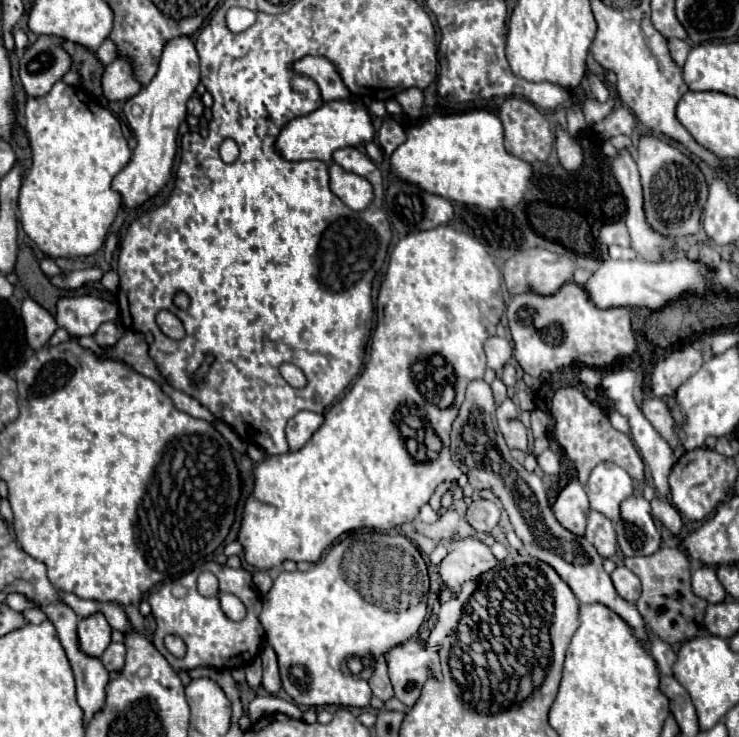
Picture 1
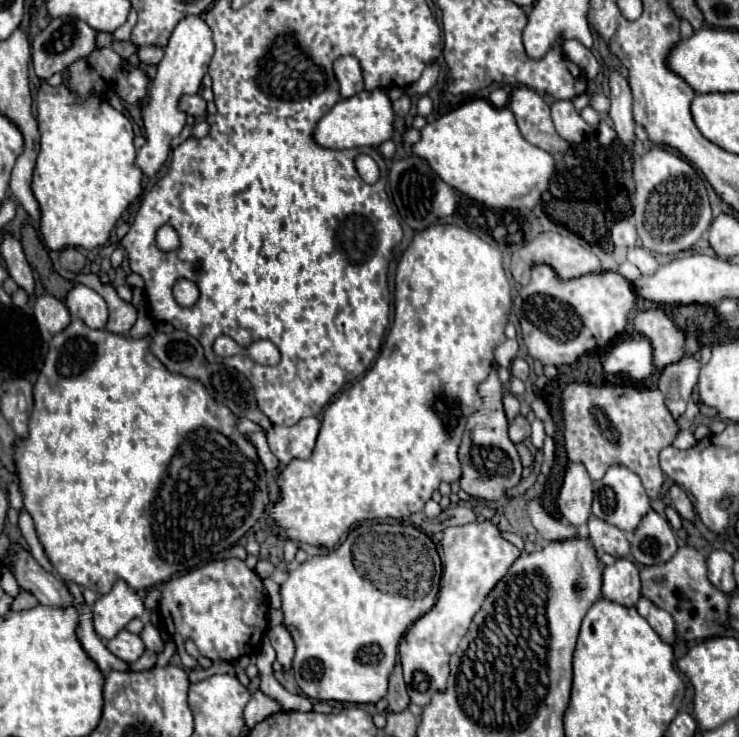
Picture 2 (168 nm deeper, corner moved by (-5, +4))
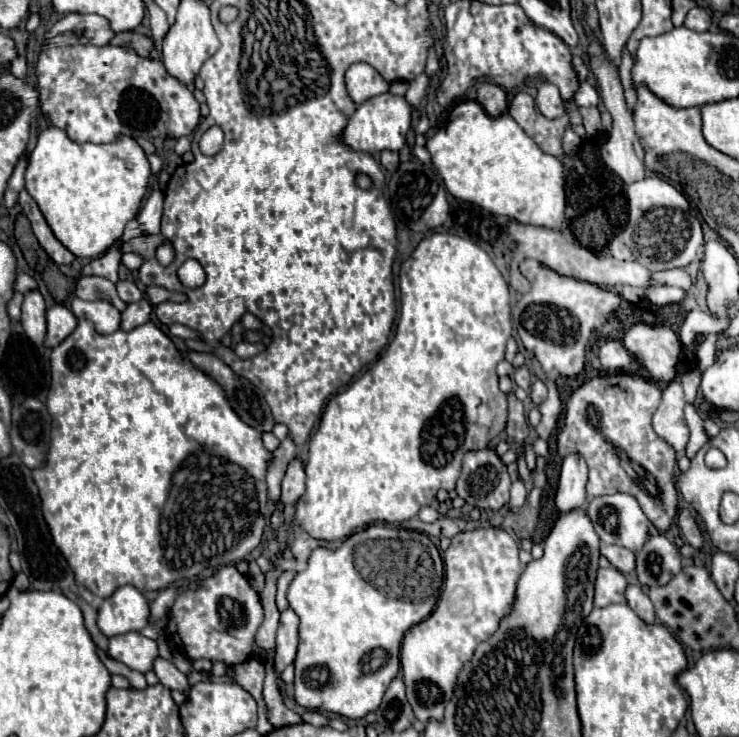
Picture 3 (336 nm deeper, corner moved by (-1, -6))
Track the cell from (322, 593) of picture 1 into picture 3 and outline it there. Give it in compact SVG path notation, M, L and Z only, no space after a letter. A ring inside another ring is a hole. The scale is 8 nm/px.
M372 524L370 528L360 530L344 540L338 550L316 548L306 568L294 576L288 588L288 604L300 618L300 644L294 660L296 702L306 710L326 710L352 720L364 718L368 712L374 712L380 706L388 684L400 670L400 644L404 632L430 616L436 604L436 596L440 594L442 580L444 564L438 548L428 540L428 536L420 532ZM364 578L378 578L378 588L374 588Z

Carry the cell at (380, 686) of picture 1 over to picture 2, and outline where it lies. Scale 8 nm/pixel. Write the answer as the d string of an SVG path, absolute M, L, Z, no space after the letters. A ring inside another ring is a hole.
M396 664L396 668L392 670L390 688L388 688L386 700L388 700L388 710L390 712L404 712L408 708L408 704L410 704L410 698L408 698L408 692L406 692L406 682L402 678L400 664Z

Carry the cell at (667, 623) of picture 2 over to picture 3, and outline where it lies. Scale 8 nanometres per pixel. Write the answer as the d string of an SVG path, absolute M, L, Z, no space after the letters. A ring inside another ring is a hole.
M628 586L628 588L626 588L626 600L628 600L628 606L630 606L646 624L654 624L654 622L656 622L654 606L652 606L650 598L642 592L640 586Z

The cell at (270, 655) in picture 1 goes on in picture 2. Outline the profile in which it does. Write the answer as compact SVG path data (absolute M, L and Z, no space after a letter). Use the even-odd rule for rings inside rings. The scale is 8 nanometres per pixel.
M278 624L270 630L270 642L276 650L278 662L284 666L284 670L290 670L290 664L294 658L294 640L284 624Z

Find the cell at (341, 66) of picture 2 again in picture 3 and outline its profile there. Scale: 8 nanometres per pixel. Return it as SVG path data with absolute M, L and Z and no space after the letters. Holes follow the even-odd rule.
M358 62L346 70L346 90L350 100L358 106L366 102L366 98L388 92L390 84L368 64Z

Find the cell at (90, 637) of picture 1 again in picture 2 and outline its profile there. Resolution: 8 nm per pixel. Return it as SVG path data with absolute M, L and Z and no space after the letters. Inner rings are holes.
M118 580L108 594L96 600L92 612L96 634L104 640L110 640L124 630L132 618L144 614L144 600L124 580Z

